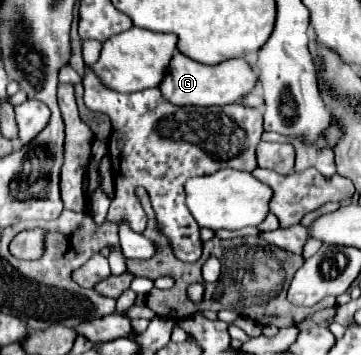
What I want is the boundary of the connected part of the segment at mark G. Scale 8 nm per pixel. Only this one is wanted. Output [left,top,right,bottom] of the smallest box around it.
[159,52,257,106]

